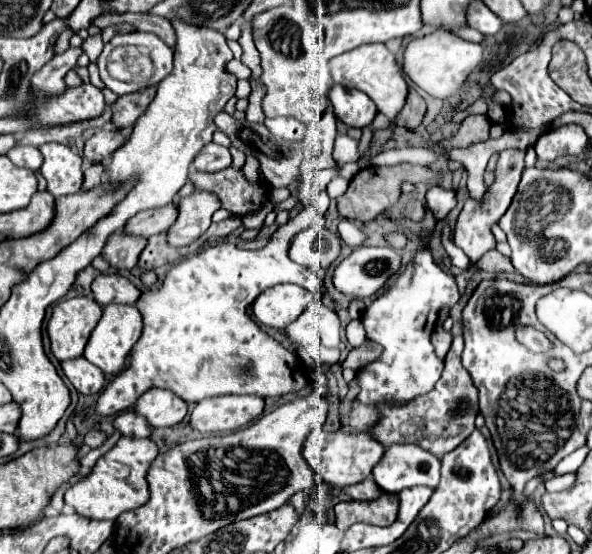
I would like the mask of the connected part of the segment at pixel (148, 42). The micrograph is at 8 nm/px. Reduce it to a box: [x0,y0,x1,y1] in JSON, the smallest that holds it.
[106,32,174,86]

